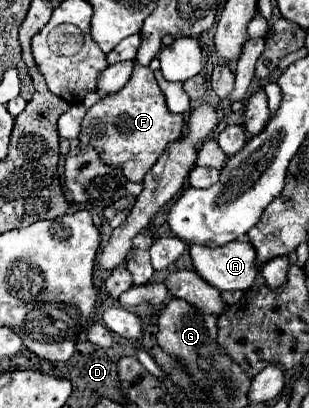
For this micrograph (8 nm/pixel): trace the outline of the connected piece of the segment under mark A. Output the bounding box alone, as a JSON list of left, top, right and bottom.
[190,239,258,291]

